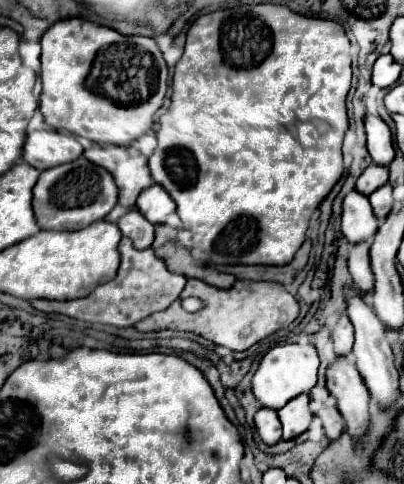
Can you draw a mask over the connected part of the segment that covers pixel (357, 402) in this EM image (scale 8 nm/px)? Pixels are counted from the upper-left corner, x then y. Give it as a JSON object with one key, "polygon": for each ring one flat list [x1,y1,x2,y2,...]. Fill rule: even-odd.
{"polygon":[[336,358,326,370,326,386,338,398,338,410,346,420,346,432,358,442,370,430,370,392,352,358]]}

